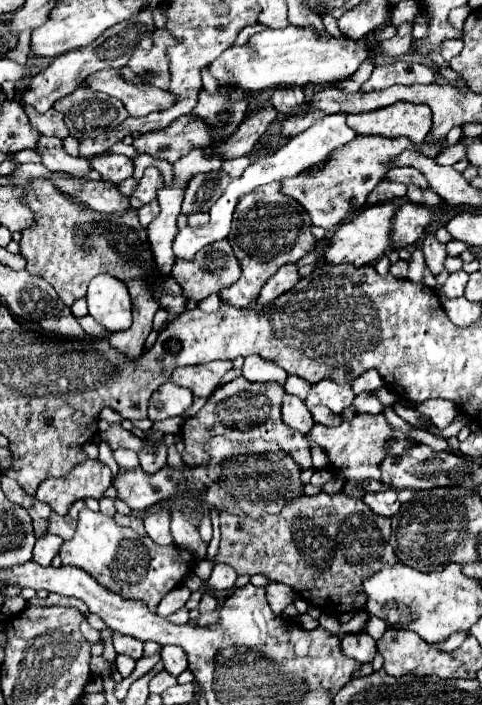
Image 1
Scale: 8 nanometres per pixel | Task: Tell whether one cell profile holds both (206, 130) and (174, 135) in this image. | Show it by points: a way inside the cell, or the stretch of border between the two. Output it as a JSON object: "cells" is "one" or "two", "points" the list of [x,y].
{"cells":"one","points":[[189,135]]}

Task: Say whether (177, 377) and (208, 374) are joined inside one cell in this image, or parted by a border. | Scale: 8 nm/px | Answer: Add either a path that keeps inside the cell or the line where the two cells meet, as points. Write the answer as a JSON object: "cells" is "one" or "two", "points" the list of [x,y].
{"cells":"one","points":[[191,372]]}

